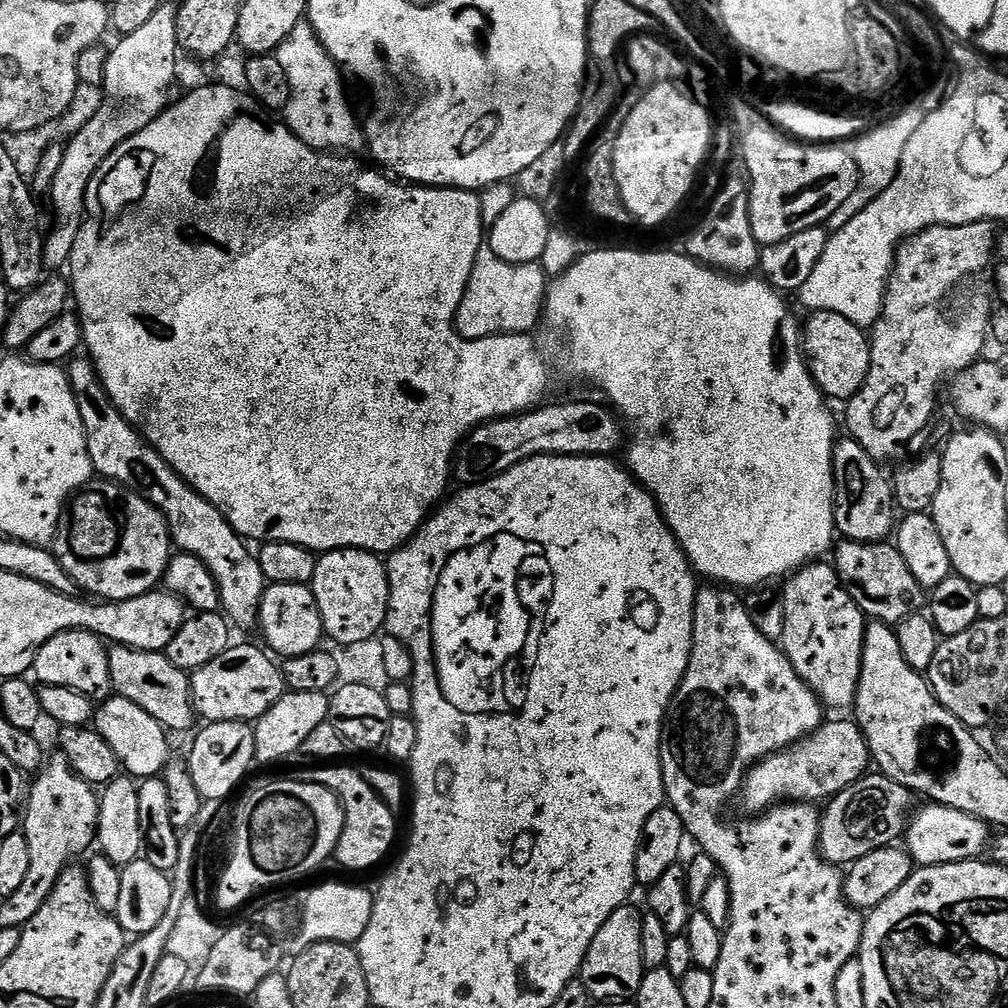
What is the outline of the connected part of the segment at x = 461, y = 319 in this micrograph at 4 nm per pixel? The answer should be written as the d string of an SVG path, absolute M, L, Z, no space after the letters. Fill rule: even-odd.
M485 238L475 255L467 288L455 314L456 332L467 340L497 335L525 335L541 321L546 301L548 277L542 264L510 263L498 257Z

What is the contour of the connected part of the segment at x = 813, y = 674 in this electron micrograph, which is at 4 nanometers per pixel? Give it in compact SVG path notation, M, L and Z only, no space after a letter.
M828 562L806 564L787 577L782 600L786 610L782 647L796 673L815 690L821 704L829 709L851 709L860 681L866 617L844 589L835 567L824 563Z

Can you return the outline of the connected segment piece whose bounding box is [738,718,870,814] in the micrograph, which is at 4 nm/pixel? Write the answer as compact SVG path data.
M852 718L831 720L821 724L797 744L783 748L781 752L773 752L749 768L738 793L738 800L748 811L745 813L763 814L781 802L827 801L869 771L868 743L859 724Z

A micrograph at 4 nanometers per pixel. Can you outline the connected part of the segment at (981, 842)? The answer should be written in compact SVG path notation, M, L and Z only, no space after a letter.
M929 803L913 815L906 833L906 851L917 865L957 864L963 860L977 859L990 843L990 828L976 816L944 804Z

